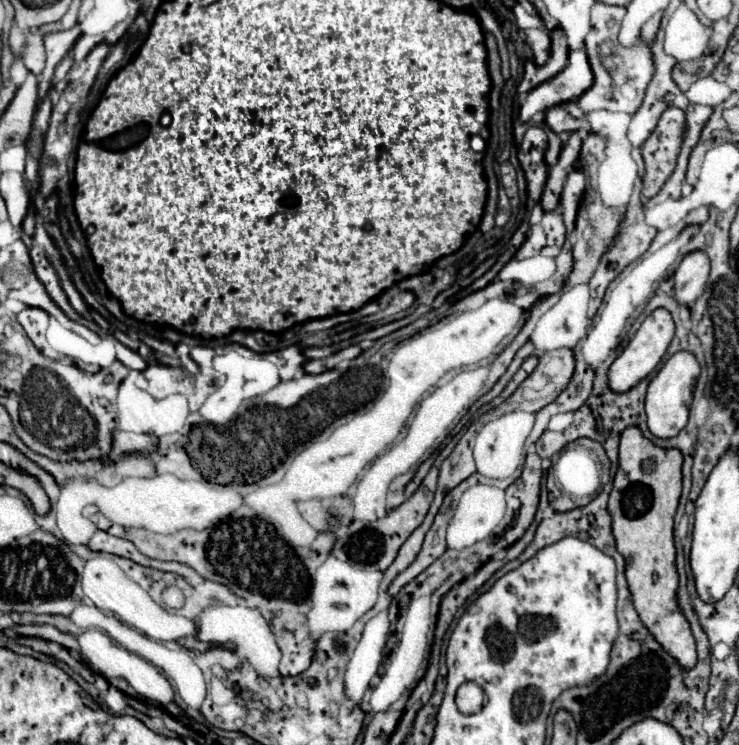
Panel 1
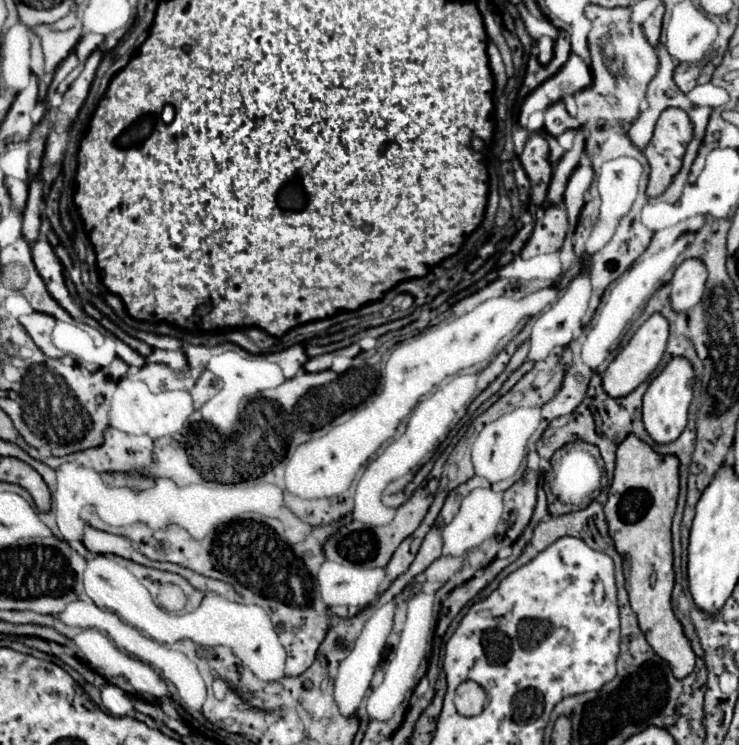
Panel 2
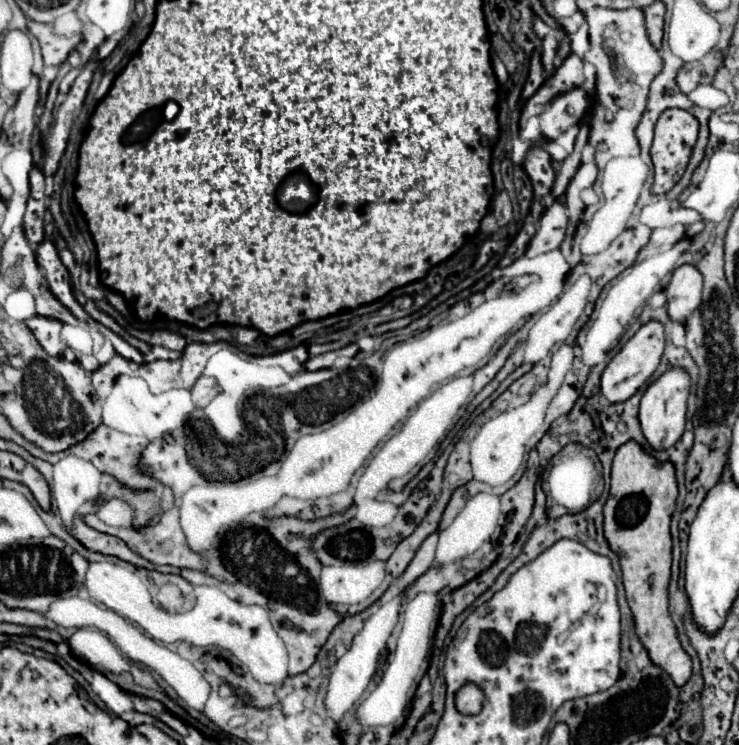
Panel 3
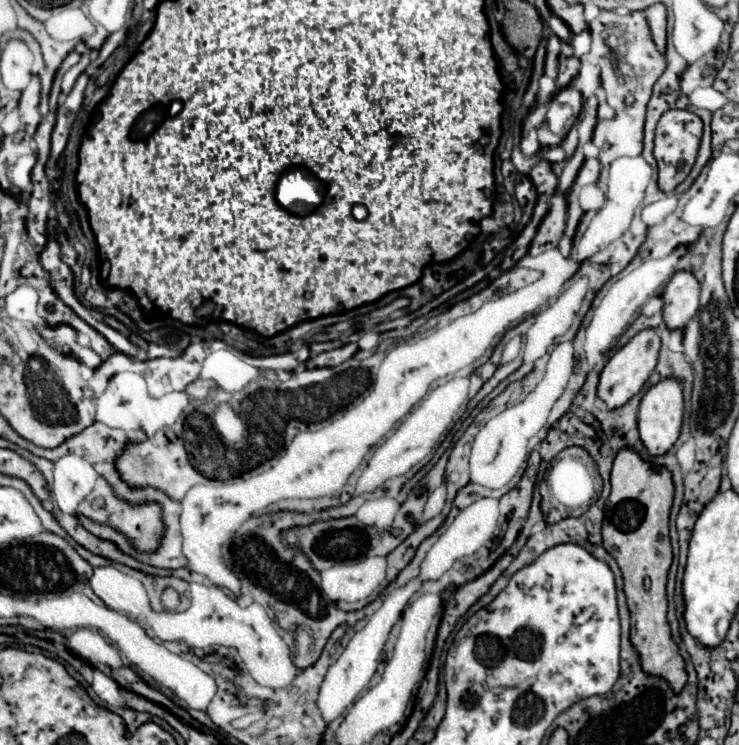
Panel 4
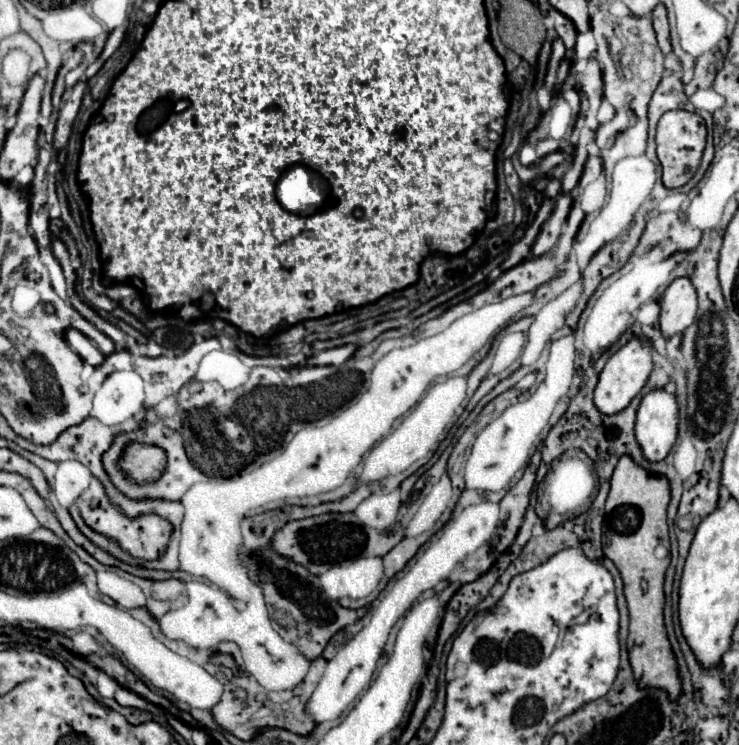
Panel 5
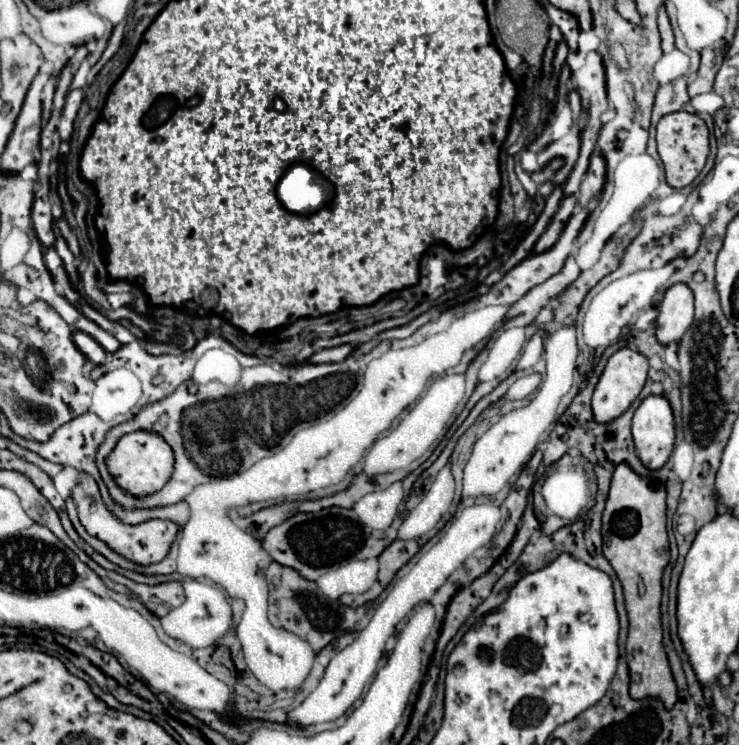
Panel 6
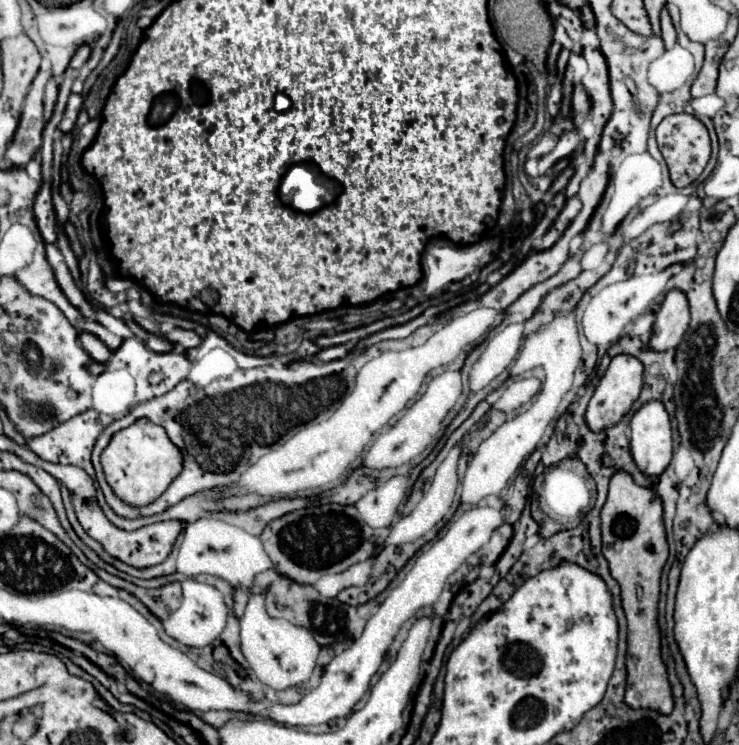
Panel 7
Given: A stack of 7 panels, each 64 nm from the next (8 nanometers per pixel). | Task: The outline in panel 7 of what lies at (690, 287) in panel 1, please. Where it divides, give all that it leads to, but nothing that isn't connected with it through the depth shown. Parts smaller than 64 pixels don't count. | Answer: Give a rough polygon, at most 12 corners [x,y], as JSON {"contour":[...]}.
{"contour":[[668,292],[652,326],[650,350],[676,348],[688,330],[688,300]]}

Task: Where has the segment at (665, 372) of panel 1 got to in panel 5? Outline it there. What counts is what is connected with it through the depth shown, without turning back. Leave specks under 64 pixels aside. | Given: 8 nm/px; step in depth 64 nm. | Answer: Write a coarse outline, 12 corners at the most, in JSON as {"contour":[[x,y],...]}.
{"contour":[[648,392],[636,412],[636,440],[648,462],[668,456],[678,402]]}

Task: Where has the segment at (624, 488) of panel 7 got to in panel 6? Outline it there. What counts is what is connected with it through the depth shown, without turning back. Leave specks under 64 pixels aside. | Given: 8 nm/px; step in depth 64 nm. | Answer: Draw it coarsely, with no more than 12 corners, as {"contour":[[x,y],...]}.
{"contour":[[628,464],[602,512],[630,620],[630,698],[678,692],[662,646],[666,490]]}

